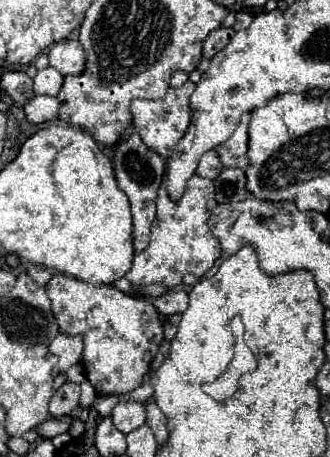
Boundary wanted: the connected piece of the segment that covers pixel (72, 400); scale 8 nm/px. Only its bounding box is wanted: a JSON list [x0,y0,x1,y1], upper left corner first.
[50,381,80,417]

